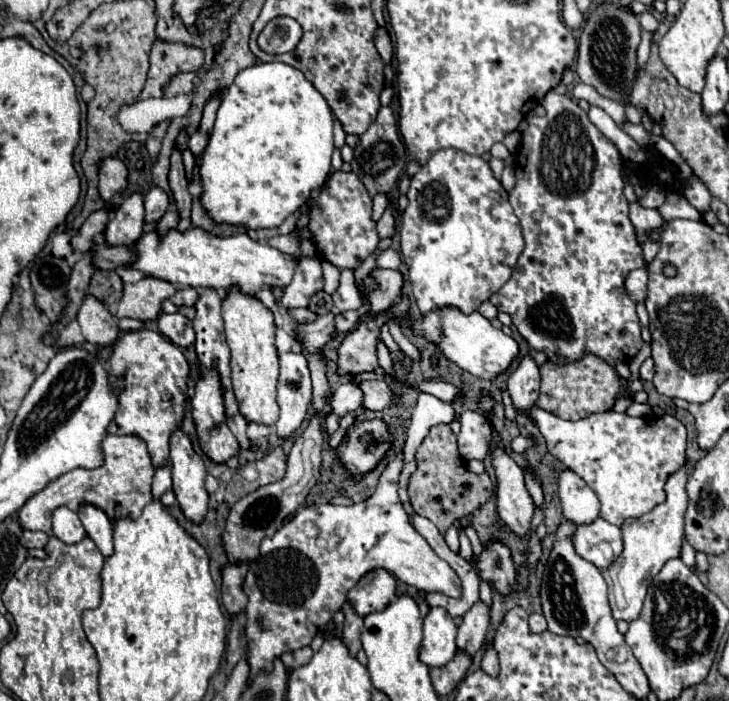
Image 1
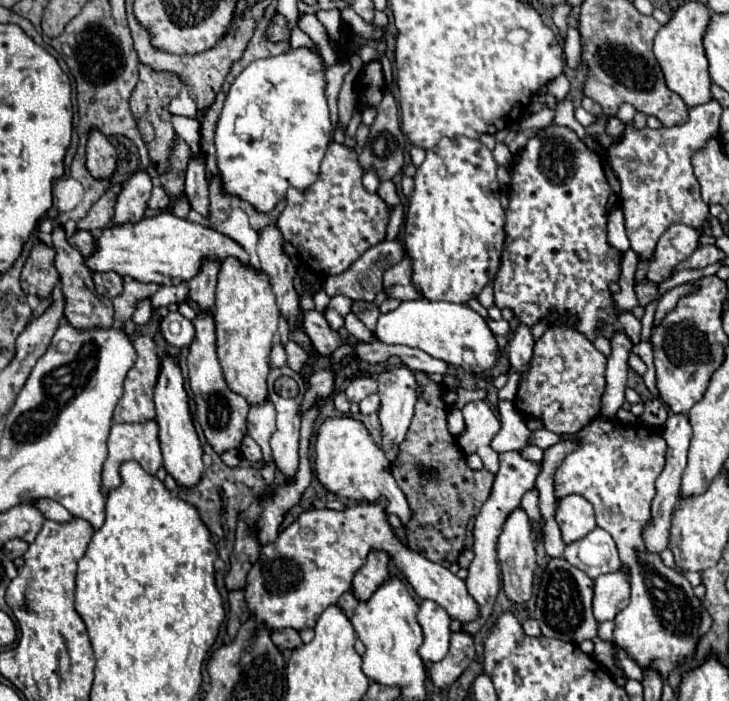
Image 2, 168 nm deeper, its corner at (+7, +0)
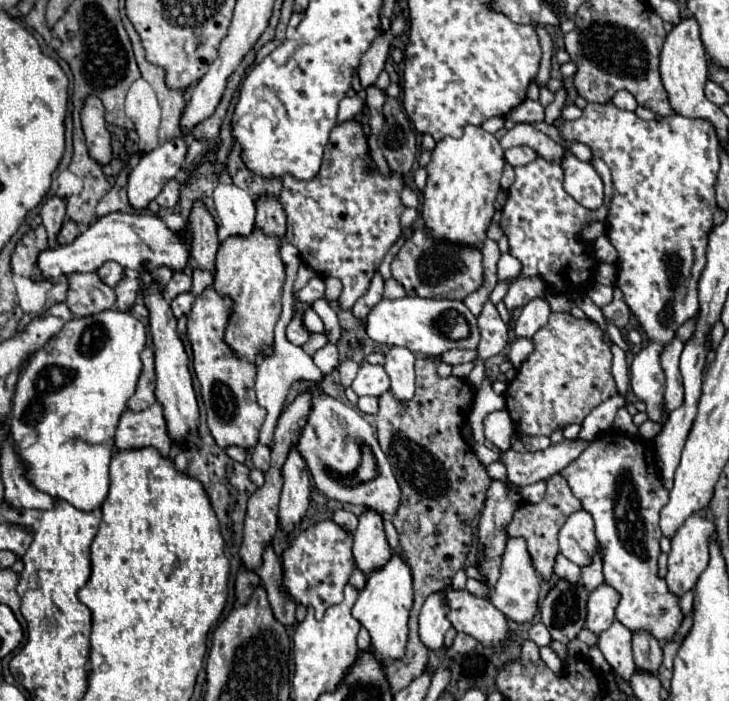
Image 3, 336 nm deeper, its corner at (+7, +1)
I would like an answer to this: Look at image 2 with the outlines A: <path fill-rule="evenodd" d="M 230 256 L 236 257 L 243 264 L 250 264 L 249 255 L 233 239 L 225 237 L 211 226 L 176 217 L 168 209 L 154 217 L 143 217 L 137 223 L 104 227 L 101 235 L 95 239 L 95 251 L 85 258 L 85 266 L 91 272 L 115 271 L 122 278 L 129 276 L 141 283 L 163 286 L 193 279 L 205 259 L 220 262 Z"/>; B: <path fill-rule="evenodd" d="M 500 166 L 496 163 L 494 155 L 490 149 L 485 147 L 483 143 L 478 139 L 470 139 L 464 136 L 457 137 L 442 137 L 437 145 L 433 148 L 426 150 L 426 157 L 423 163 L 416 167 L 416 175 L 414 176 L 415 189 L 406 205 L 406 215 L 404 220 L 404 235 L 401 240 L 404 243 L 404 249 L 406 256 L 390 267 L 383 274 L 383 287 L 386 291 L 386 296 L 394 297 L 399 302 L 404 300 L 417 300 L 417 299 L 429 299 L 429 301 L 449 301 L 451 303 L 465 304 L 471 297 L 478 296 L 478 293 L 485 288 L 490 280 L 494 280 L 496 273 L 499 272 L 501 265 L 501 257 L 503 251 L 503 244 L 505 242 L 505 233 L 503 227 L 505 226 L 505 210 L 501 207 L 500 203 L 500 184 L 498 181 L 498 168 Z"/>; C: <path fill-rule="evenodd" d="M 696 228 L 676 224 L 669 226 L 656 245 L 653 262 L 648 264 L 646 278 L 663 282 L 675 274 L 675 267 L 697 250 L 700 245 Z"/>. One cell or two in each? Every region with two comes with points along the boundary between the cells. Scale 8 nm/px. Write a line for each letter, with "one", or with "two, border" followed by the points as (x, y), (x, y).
A: one
B: two, border (406, 256), (411, 261), (412, 283), (422, 297)
C: one

